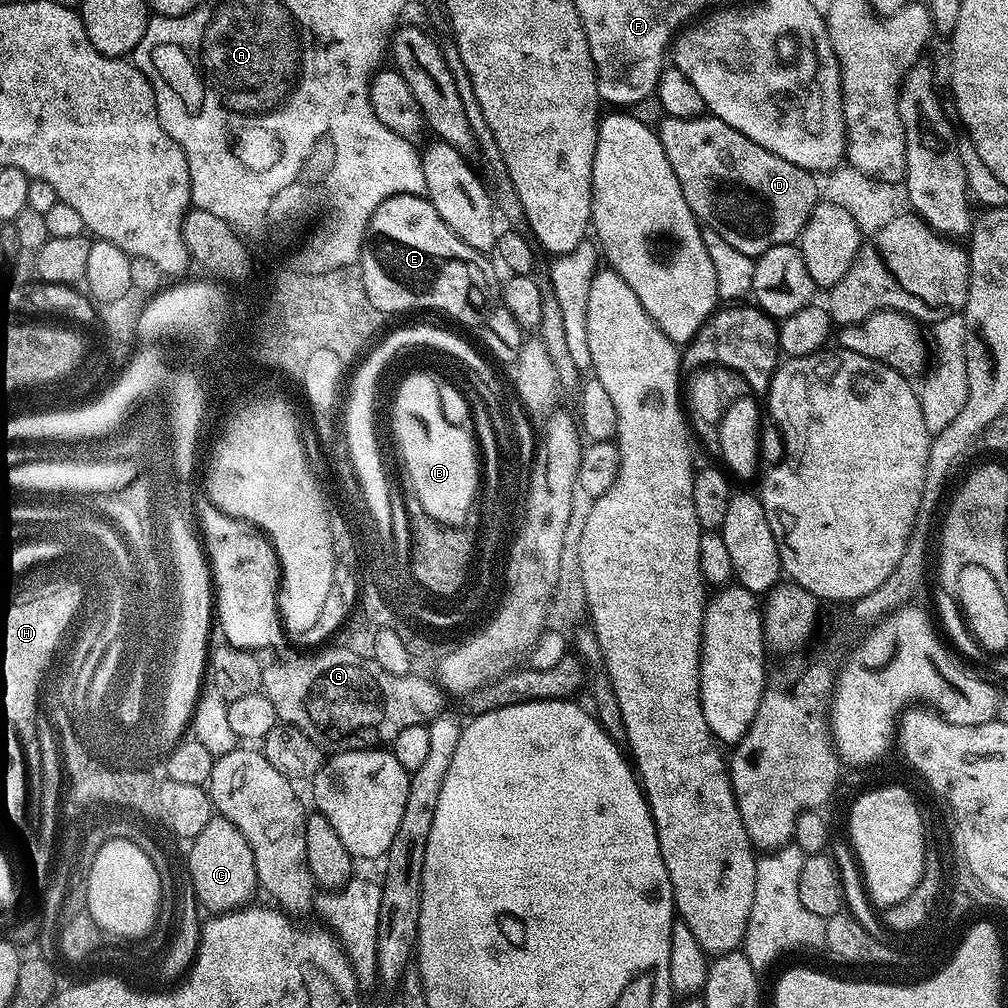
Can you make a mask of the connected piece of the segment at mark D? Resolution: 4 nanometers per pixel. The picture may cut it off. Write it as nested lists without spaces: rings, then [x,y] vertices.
[[[705,114],[693,120],[664,116],[661,121],[658,135],[662,150],[666,150],[666,162],[670,162],[670,170],[674,170],[674,178],[678,178],[690,210],[703,227],[722,234],[734,250],[742,250],[742,254],[753,258],[774,246],[799,241],[800,231],[818,203],[813,173],[794,166],[794,162],[786,162],[786,158],[778,158],[778,154],[758,146],[758,142],[750,142],[746,134],[734,130],[734,126],[726,126],[717,116]]]

